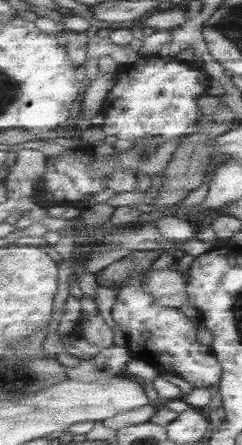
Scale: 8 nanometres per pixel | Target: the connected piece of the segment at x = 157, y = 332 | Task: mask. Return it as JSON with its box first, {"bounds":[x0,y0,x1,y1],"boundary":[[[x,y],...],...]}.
{"bounds":[112,251,224,388],"boundary":[[[176,251],[163,252],[151,269],[143,273],[133,273],[126,285],[119,291],[112,313],[117,325],[122,325],[130,339],[130,349],[135,359],[148,361],[160,369],[175,372],[180,378],[192,383],[195,388],[208,388],[218,385],[224,377],[224,366],[211,347],[203,346],[198,339],[200,319],[188,317],[179,308],[162,306],[156,302],[154,294],[146,290],[147,278],[153,272],[172,269],[176,265]]]}

